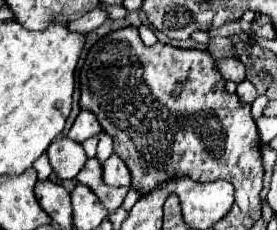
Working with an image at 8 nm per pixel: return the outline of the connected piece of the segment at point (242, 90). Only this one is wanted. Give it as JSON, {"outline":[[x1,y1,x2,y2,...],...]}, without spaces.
{"outline":[[244,79,244,81,240,81,240,83,238,83,236,95,240,97,240,101,242,101,242,103,254,103,254,99,258,97,258,93,256,93,254,85,252,85,248,79]]}

